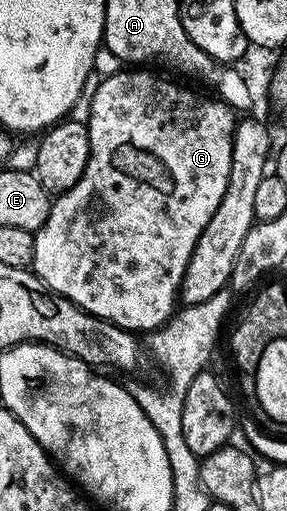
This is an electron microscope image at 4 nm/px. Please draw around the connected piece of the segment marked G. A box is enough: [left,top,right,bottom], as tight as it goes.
[31,70,237,334]

